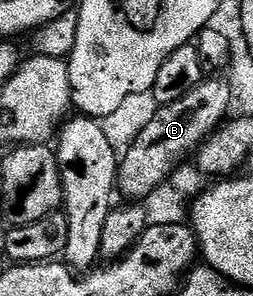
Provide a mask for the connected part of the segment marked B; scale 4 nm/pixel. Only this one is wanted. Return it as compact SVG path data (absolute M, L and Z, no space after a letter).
M228 77L202 79L199 86L173 103L160 105L141 128L133 145L120 157L116 187L133 202L144 201L159 184L215 132L231 110L231 88Z

